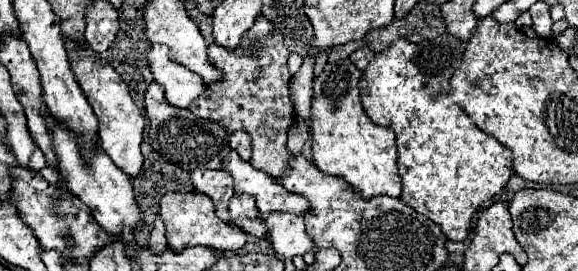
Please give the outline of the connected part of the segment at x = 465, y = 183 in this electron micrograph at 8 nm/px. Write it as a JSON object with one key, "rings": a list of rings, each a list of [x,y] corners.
{"rings":[[[444,32],[436,38],[412,44],[406,38],[398,38],[386,50],[378,52],[366,66],[360,78],[362,106],[370,120],[380,126],[388,126],[396,134],[398,146],[398,174],[402,178],[400,200],[416,212],[436,222],[448,240],[464,240],[470,230],[472,214],[482,208],[512,176],[512,152],[502,146],[494,136],[482,132],[472,124],[468,114],[450,98],[450,78],[460,68],[464,56],[464,42]]]}

